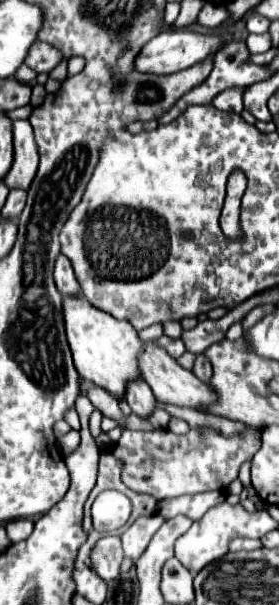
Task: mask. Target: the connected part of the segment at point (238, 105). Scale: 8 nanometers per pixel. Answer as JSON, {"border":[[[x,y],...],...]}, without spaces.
{"border":[[[225,89],[213,99],[213,105],[221,111],[233,111],[241,113],[243,111],[243,93],[245,89]]]}

